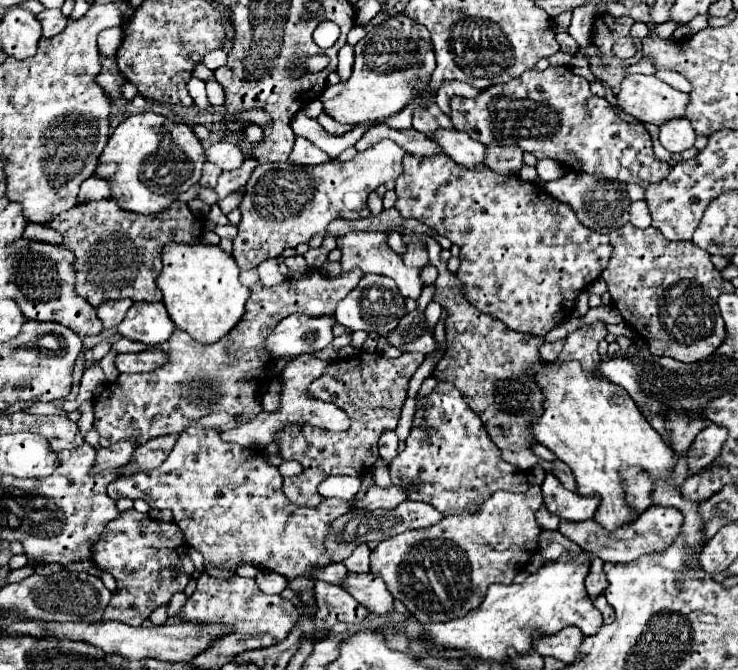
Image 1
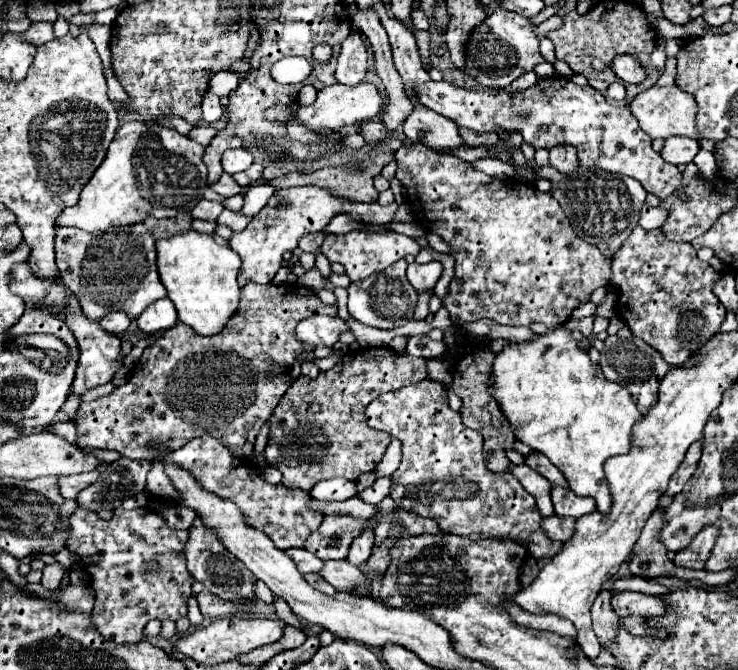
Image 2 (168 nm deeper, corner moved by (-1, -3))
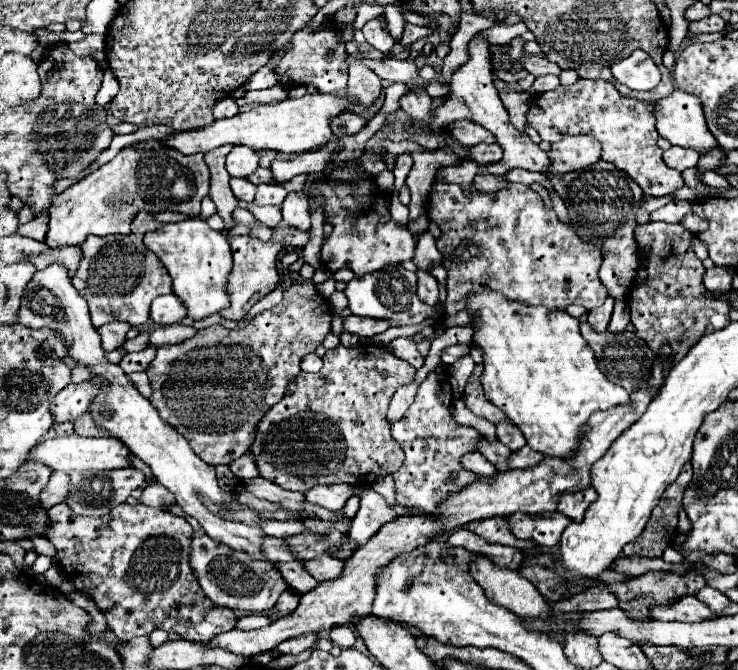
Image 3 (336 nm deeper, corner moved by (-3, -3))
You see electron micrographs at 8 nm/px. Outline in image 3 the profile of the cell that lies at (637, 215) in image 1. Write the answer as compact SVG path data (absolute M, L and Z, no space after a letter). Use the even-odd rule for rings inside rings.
M677 200L677 202L671 202L659 210L655 210L651 214L651 220L653 222L681 222L683 216L691 214L693 208L691 208L691 200Z

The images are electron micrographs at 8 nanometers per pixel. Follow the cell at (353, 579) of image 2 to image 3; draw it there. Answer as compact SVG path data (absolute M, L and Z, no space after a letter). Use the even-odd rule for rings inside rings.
M329 554L325 556L317 556L315 560L307 560L303 564L303 568L317 580L317 582L323 582L323 580L333 580L337 578L341 572L343 572L343 562L337 560L337 558L331 558Z

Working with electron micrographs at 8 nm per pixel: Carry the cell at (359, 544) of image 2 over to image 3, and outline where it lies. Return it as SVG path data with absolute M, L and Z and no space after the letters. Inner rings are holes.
M369 486L359 492L359 498L361 498L361 506L359 506L359 512L355 514L355 518L351 520L349 536L351 536L351 540L355 540L361 546L375 534L375 530L379 530L383 524L395 520L397 512L393 510L393 506L389 506L385 502L385 498L381 494L377 494Z

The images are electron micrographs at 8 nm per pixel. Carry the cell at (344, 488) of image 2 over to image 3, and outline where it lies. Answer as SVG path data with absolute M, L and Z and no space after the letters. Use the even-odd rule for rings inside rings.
M333 484L333 486L315 486L311 488L305 498L311 504L323 506L327 510L341 510L345 502L353 496L353 488L347 484Z

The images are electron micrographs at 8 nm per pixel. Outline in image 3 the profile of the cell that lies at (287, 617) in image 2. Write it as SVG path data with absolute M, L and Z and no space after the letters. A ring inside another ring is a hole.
M249 615L237 620L237 628L242 630L259 629L271 623L271 620L263 615Z

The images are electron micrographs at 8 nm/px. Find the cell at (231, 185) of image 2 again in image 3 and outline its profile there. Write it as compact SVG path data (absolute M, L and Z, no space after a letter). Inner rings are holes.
M231 178L231 190L235 192L235 196L237 196L239 200L253 202L255 192L257 192L257 186L251 184L247 178Z

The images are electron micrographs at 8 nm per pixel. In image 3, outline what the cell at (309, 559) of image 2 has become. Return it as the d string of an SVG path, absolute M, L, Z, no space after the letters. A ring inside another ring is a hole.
M265 536L263 540L265 544L261 546L263 548L263 554L267 558L271 558L271 562L283 562L283 560L295 560L291 556L291 552L285 550L285 542L283 540L277 540L277 538L271 538L271 536Z

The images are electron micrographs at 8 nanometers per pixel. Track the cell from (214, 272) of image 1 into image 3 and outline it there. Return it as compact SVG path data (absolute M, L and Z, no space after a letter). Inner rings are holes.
M187 218L181 222L173 224L163 224L153 232L145 234L145 246L157 254L157 258L165 264L169 276L173 278L173 294L179 296L185 306L189 308L189 318L191 320L201 320L205 316L211 316L229 304L227 296L227 272L231 272L231 250L229 250L229 240L227 234L213 230L203 218Z

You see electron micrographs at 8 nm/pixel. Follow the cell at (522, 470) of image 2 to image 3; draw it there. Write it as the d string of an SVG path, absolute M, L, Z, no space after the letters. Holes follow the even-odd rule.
M479 434L479 442L477 442L475 450L481 452L487 460L491 460L491 464L495 464L495 468L497 468L499 472L509 470L509 468L507 468L507 456L511 454L511 450L509 450L505 444L501 444L499 440L487 442L487 438L485 438L483 434Z

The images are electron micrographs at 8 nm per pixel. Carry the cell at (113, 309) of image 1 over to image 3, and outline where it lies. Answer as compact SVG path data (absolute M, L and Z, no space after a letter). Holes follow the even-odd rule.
M111 322L111 324L105 324L103 328L99 328L99 336L103 340L103 350L105 352L111 352L111 350L117 350L123 346L123 342L127 340L127 332L129 332L129 324L123 324L123 322Z

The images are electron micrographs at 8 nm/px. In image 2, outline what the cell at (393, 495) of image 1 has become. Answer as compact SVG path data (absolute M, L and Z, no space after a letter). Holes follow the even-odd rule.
M353 496L353 498L343 500L343 502L313 500L313 510L319 510L321 514L343 514L343 516L369 518L369 516L375 516L377 506L369 504L369 502L363 502L359 496Z

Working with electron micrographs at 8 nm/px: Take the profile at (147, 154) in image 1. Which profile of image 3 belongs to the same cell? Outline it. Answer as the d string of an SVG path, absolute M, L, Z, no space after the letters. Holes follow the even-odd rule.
M159 140L137 142L123 148L111 162L53 198L51 222L45 244L63 248L83 244L89 234L129 234L129 224L139 212L181 212L199 216L201 200L209 194L209 168L203 154L183 156Z

